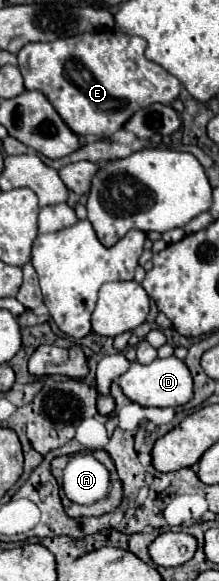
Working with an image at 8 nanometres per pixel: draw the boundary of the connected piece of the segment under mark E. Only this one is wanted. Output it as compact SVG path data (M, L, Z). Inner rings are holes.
M90 32L58 38L54 42L30 42L20 48L16 54L18 68L24 78L26 90L40 90L64 118L64 122L78 134L78 136L112 136L122 124L142 106L150 106L154 102L170 104L180 94L180 82L172 74L168 74L162 66L154 62L146 62L144 56L146 40L140 36L128 36L124 32Z

